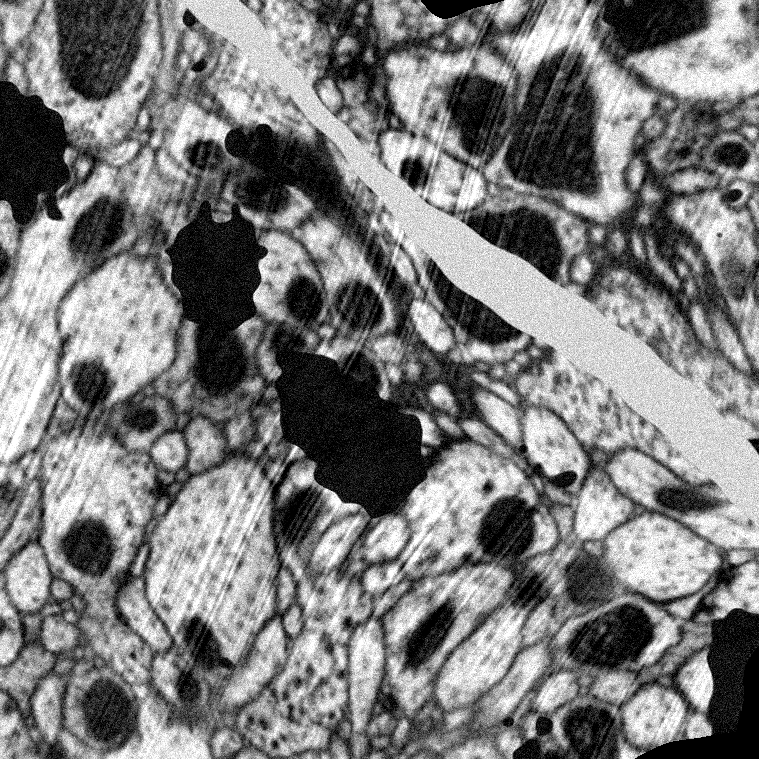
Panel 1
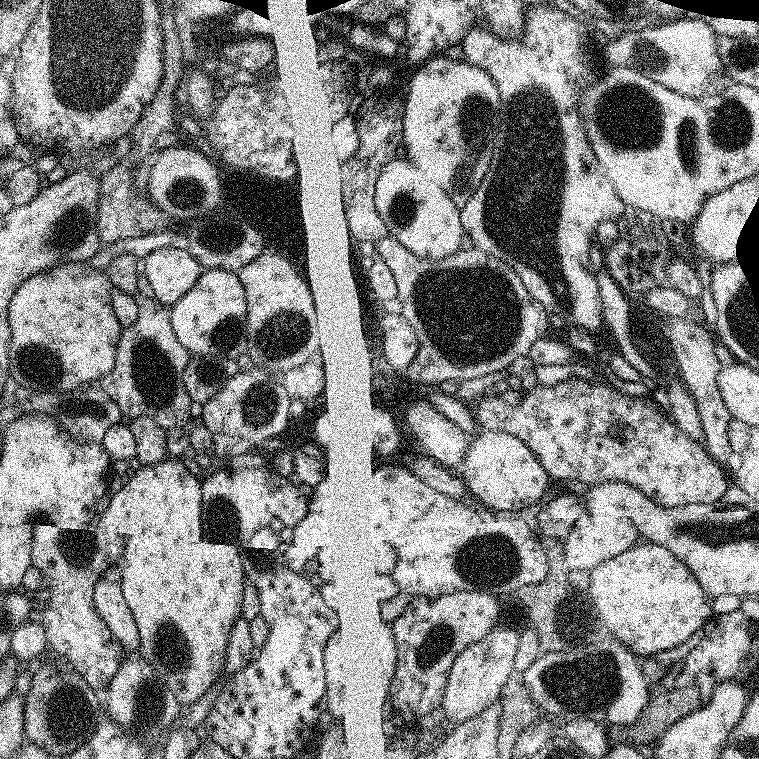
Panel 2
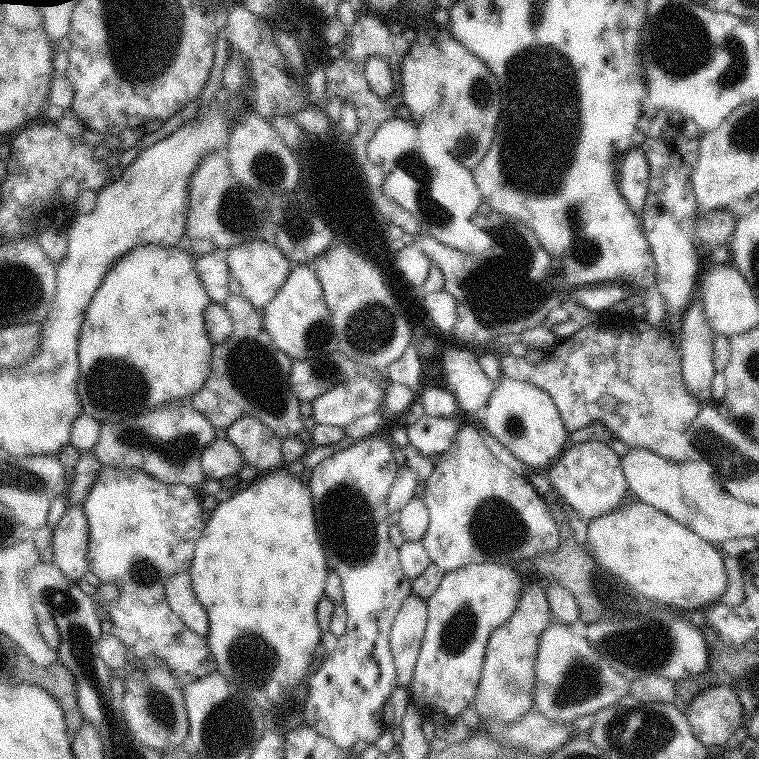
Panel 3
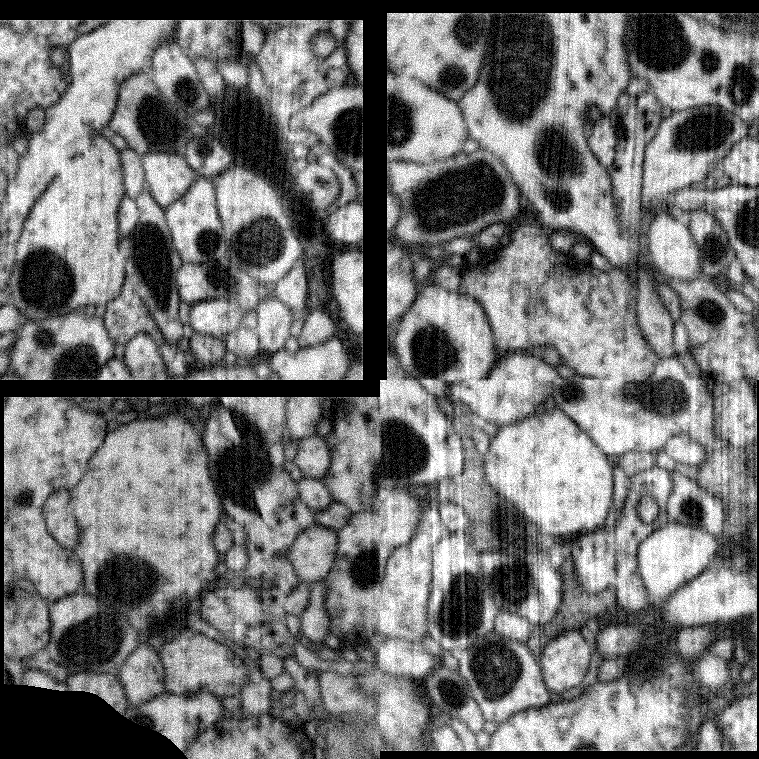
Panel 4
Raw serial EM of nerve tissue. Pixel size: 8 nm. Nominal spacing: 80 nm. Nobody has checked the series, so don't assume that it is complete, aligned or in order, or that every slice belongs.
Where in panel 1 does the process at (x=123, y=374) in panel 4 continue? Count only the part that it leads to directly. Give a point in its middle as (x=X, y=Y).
(x=171, y=451)

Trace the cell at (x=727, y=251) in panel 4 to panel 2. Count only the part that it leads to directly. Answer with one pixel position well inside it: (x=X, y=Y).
(x=748, y=329)

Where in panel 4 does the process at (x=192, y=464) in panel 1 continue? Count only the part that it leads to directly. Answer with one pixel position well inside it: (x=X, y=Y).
(x=141, y=355)

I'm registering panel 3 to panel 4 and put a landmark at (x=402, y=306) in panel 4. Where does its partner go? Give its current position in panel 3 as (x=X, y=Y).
(x=482, y=392)

